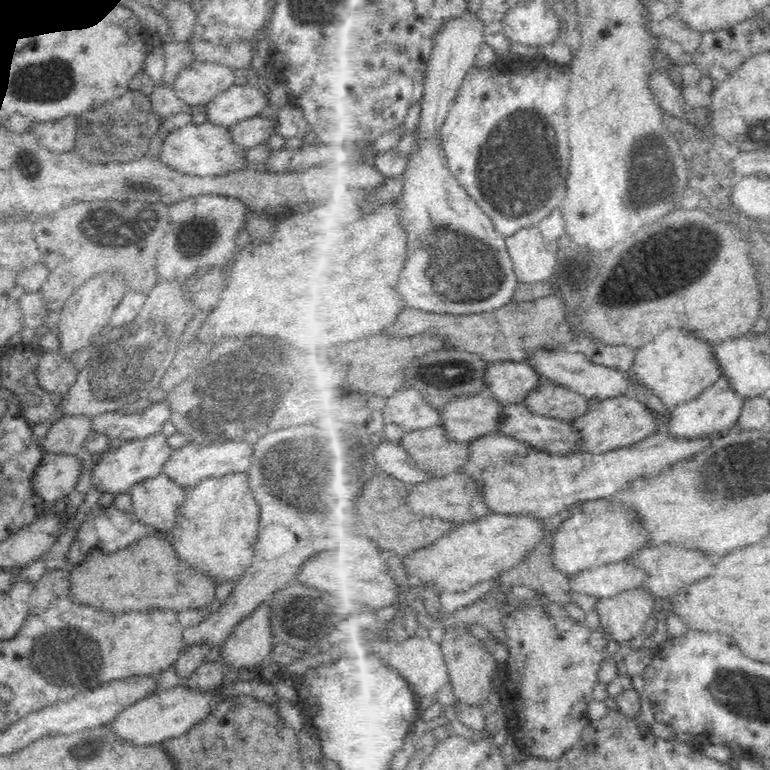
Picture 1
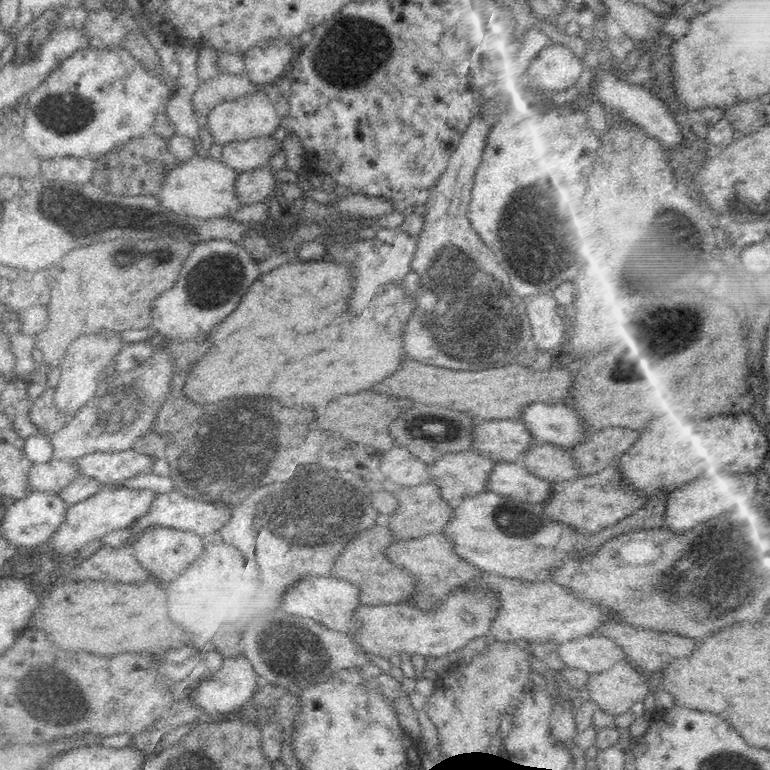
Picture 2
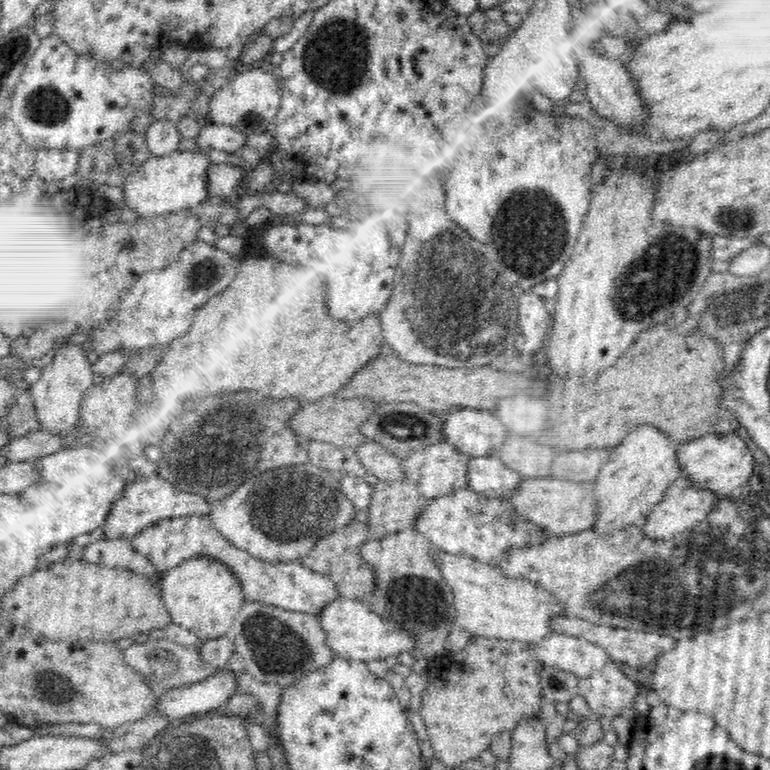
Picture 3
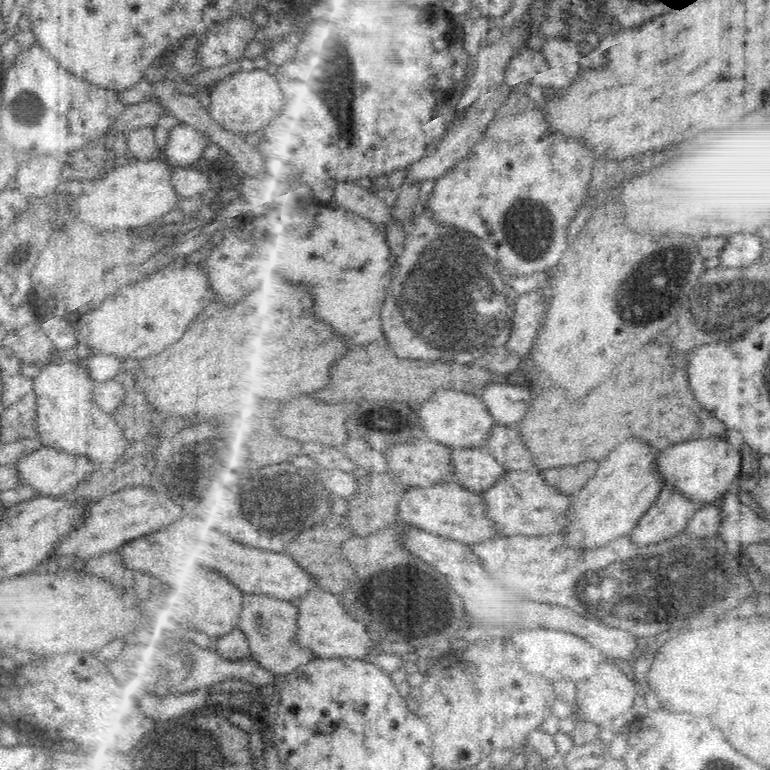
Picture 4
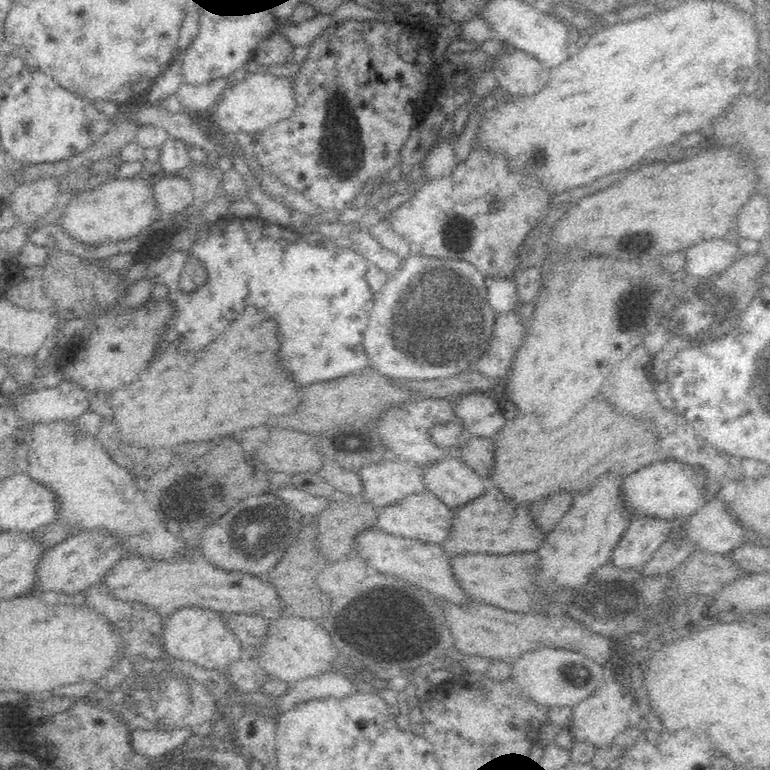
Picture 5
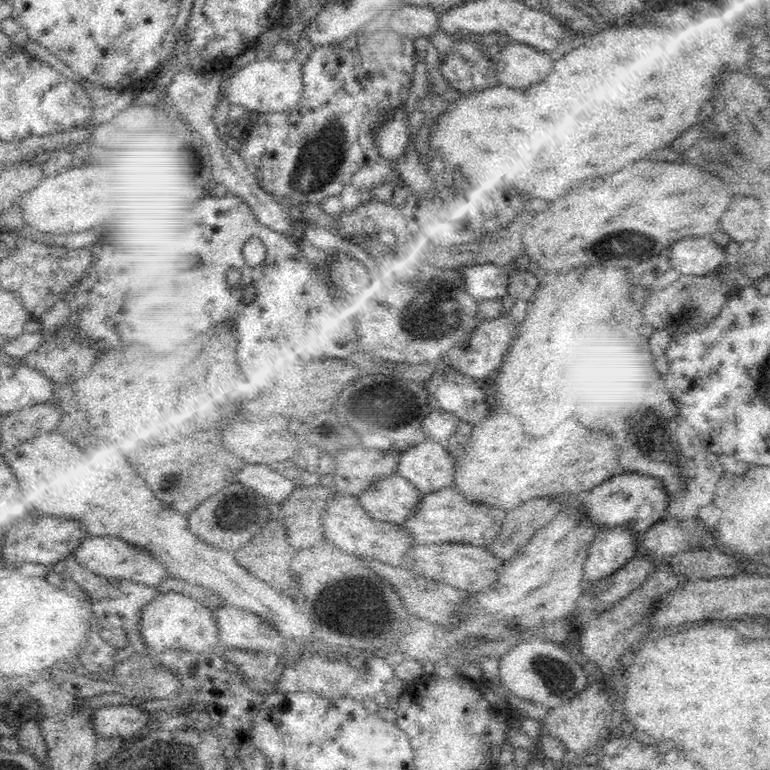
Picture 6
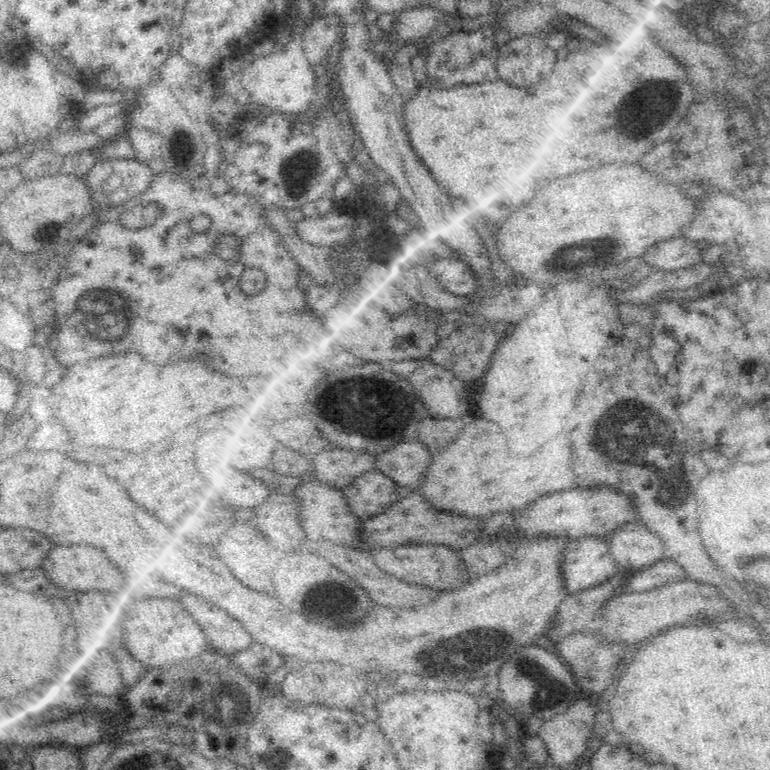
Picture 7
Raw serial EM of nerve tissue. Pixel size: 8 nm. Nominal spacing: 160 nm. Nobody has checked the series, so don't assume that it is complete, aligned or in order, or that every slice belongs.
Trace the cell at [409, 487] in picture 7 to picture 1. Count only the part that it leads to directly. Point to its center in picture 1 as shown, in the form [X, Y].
[557, 437]

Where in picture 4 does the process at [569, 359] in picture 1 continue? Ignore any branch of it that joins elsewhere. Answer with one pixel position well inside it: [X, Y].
[508, 404]

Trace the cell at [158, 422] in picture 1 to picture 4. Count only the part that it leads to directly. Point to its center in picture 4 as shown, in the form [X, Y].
[49, 472]

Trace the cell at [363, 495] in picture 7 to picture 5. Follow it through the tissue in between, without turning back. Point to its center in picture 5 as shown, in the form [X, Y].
[424, 517]

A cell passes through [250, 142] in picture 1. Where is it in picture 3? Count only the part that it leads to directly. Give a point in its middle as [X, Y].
[222, 180]

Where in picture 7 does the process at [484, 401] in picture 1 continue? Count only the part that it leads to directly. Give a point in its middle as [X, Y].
[338, 467]

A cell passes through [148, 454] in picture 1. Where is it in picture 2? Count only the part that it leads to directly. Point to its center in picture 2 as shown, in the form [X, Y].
[112, 509]

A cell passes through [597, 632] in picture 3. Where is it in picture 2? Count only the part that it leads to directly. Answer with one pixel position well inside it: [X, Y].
[647, 649]

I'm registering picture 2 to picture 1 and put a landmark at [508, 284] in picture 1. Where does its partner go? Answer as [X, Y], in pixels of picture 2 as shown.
[532, 345]

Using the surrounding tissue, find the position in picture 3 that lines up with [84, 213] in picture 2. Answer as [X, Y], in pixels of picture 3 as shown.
[79, 204]

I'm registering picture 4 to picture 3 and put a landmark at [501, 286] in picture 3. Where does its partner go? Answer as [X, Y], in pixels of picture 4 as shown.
[509, 281]

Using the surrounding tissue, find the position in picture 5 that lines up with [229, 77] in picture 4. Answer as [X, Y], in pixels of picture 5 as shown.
[235, 84]

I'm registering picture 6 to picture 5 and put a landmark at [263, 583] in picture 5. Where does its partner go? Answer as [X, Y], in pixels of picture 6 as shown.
[255, 563]

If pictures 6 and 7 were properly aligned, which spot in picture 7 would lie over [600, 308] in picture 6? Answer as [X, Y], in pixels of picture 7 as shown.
[598, 308]

